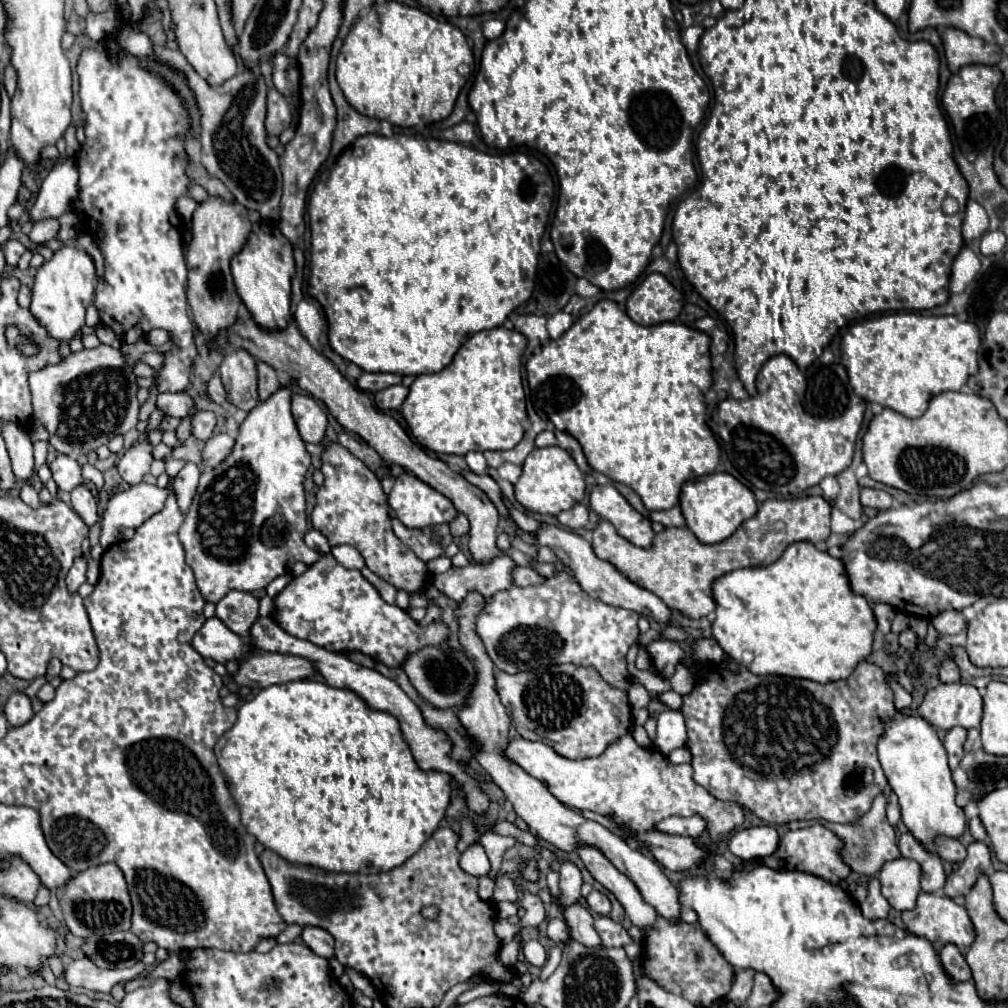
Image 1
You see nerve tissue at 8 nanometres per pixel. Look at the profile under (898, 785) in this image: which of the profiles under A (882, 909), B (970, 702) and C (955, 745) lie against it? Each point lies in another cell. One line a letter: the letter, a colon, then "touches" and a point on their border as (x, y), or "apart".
A: apart
B: touches (922, 716)
C: touches (946, 756)

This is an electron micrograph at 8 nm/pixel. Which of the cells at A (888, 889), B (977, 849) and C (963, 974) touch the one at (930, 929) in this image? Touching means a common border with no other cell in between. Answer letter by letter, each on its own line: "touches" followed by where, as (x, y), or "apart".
A: touches (915, 904)
B: touches (949, 897)
C: touches (952, 943)

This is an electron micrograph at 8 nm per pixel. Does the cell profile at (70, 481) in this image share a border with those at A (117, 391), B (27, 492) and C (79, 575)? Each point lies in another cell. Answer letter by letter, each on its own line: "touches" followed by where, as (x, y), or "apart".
A: touches (66, 453)
B: apart
C: apart

